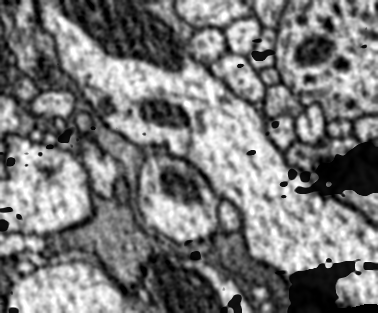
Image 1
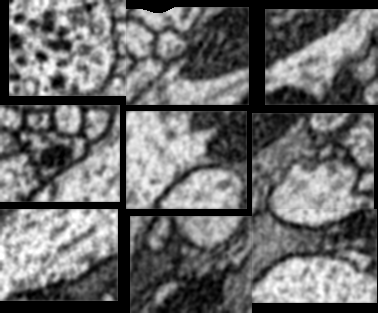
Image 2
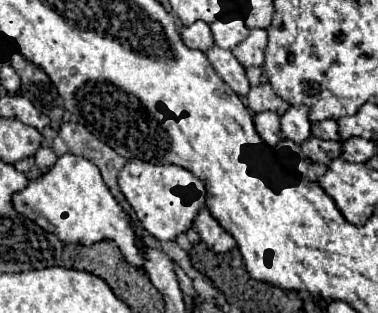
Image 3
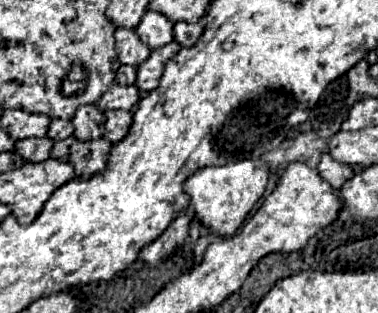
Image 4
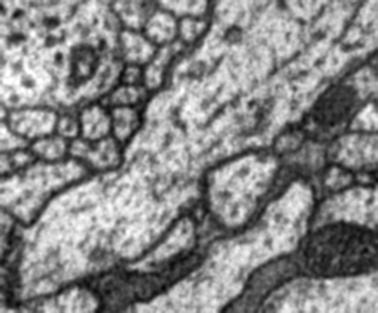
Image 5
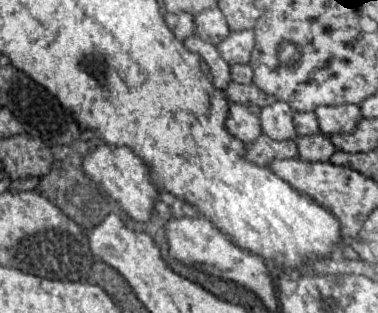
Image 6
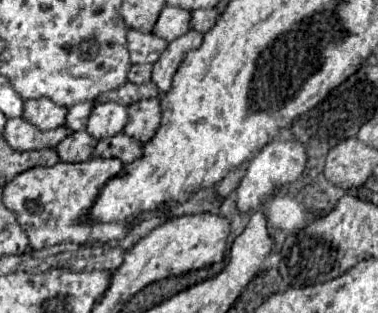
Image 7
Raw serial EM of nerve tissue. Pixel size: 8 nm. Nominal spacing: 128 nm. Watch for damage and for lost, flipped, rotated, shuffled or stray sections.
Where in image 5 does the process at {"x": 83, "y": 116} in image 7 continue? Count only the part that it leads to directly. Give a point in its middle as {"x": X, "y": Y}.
{"x": 67, "y": 127}

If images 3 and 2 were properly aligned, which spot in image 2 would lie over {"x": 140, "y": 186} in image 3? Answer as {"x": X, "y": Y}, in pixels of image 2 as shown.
{"x": 232, "y": 193}

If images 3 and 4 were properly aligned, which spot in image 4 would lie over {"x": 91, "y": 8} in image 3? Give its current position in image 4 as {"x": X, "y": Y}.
{"x": 286, "y": 8}

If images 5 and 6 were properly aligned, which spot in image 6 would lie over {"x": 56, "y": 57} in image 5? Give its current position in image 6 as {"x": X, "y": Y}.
{"x": 321, "y": 57}

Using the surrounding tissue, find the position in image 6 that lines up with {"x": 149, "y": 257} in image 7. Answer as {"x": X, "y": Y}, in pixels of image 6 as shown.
{"x": 228, "y": 257}

